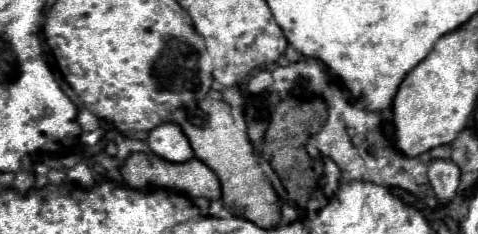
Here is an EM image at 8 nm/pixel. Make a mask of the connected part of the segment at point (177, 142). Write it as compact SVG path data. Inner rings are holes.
M161 124L149 134L149 148L167 162L183 164L193 158L193 150L183 132L173 124Z

